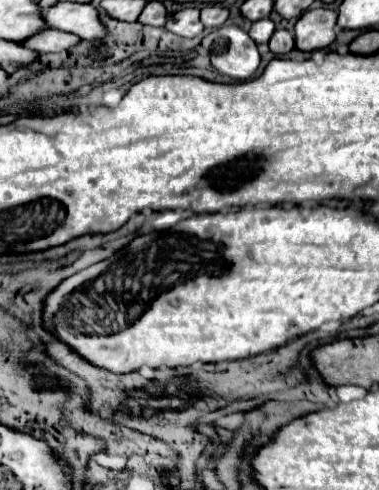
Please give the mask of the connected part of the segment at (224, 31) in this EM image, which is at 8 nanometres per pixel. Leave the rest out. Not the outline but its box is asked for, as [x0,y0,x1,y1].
[203,25,261,81]

